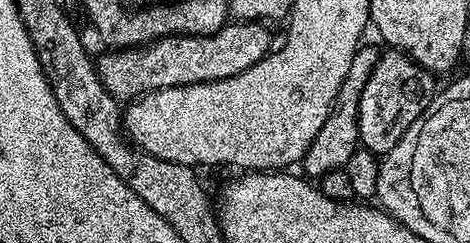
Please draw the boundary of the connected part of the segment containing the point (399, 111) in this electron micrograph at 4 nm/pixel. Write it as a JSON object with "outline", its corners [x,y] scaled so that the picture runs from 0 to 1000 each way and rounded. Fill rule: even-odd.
{"outline":[[[815,202],[804,226],[804,259],[791,280],[791,313],[783,313],[783,346],[774,346],[774,379],[766,395],[766,477],[762,481],[762,576],[768,613],[789,617],[794,634],[817,642],[868,543],[868,527],[906,461],[923,416],[928,383],[926,309],[898,272],[889,272],[864,222],[849,206]]]}

